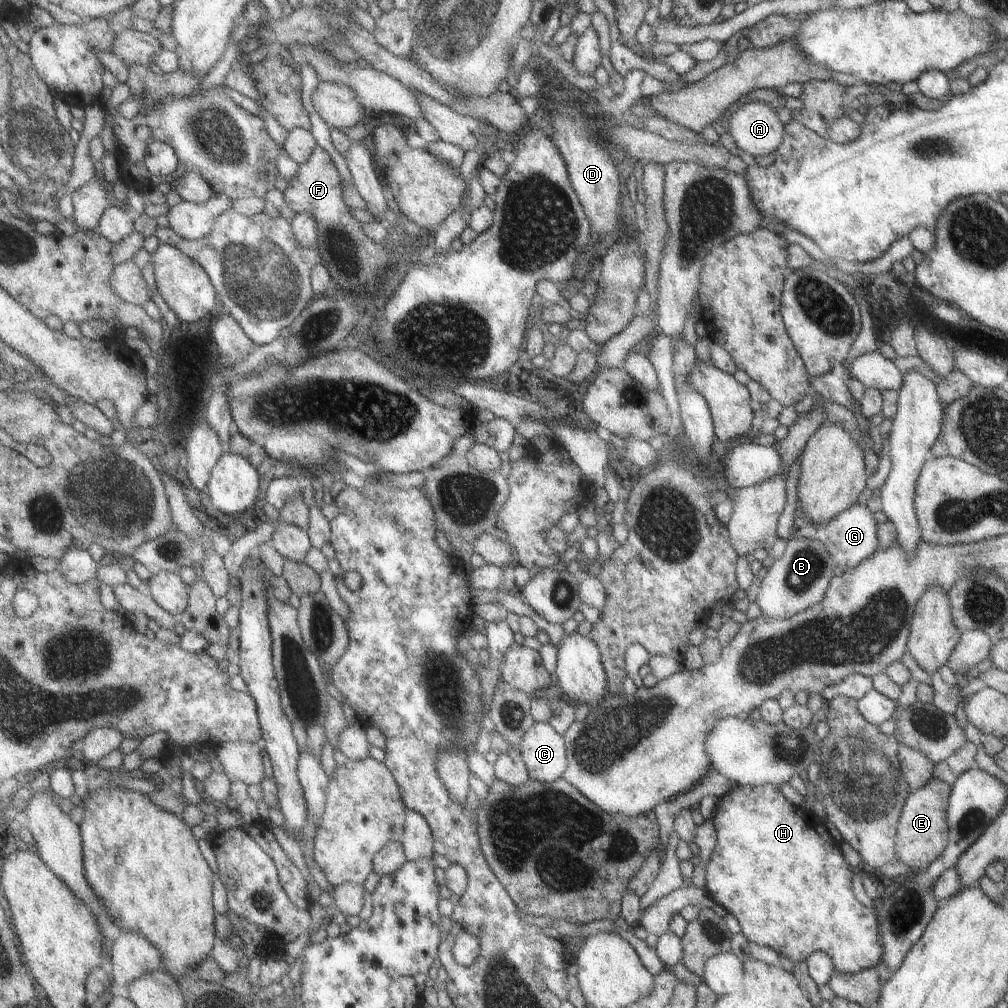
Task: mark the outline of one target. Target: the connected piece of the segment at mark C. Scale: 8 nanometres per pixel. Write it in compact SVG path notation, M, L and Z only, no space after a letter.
M548 722L532 724L518 746L529 779L546 784L563 776L567 768L564 740Z

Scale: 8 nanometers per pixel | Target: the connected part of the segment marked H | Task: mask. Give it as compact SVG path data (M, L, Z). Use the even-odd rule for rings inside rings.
M767 783L759 786L738 785L732 791L730 790L724 796L718 798L711 822L714 830L716 830L717 844L714 846L714 851L708 860L705 870L704 890L715 904L721 904L727 912L738 920L740 927L742 927L741 934L744 934L748 940L755 944L760 944L760 946L768 946L768 948L772 948L776 953L785 955L793 962L805 962L808 956L812 955L812 952L826 952L833 961L835 971L850 972L850 974L881 964L882 944L880 944L880 936L878 936L876 907L868 908L855 898L852 889L854 869L845 860L835 832L827 826L825 821L804 807L791 804L781 794L779 786Z

